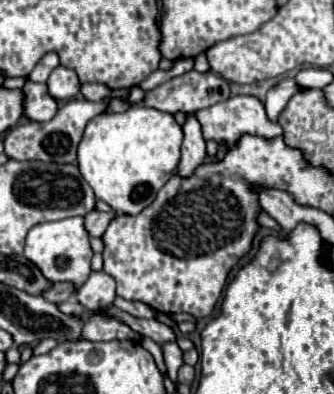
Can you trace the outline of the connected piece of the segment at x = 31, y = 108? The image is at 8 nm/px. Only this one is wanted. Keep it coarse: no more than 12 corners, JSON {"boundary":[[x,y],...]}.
{"boundary":[[28,80],[24,86],[26,118],[48,122],[58,104],[46,84]]}

